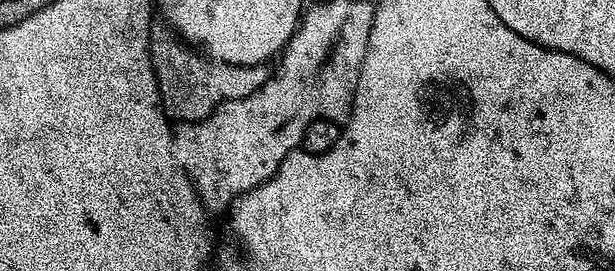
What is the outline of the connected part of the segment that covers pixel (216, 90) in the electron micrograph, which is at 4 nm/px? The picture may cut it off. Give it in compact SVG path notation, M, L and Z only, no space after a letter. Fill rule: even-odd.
M166 23L151 27L151 66L159 84L159 99L164 113L172 122L200 121L221 103L253 95L269 80L273 72L270 64L234 65L215 61L198 48L192 47Z

